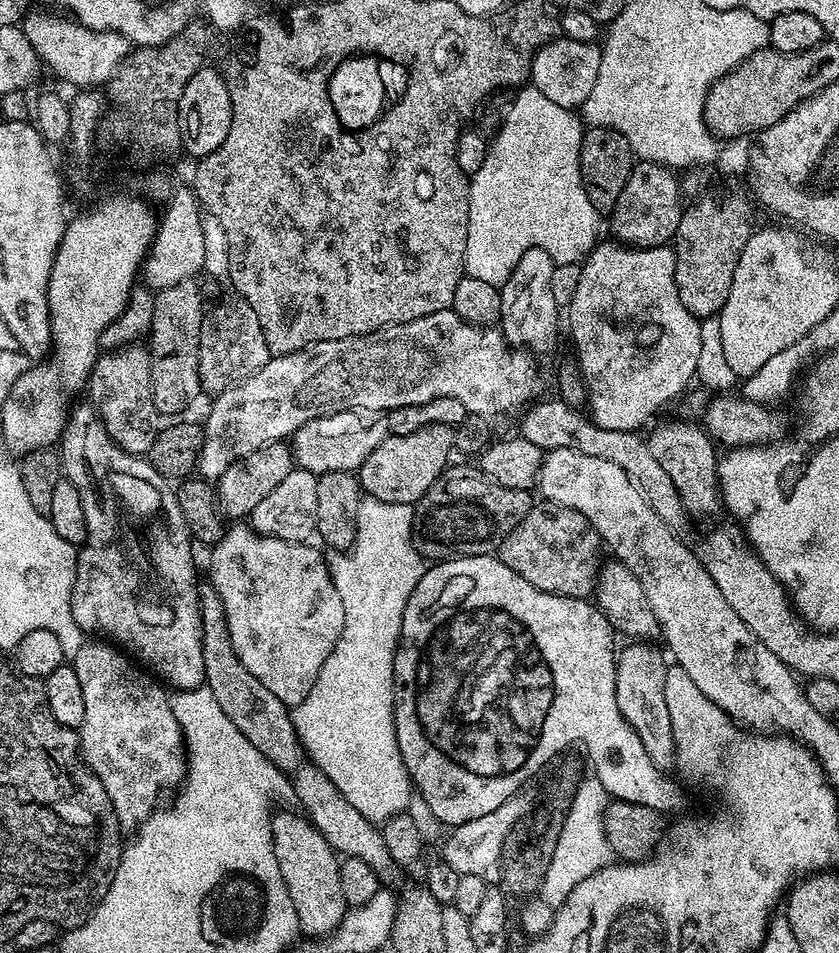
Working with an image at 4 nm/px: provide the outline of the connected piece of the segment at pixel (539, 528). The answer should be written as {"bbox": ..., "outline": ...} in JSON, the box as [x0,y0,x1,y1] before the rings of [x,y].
{"bbox":[498,502,602,598],"outline":[[[547,502],[533,503],[530,514],[522,518],[512,527],[508,537],[503,540],[498,549],[500,560],[514,574],[522,574],[530,586],[538,586],[538,590],[546,590],[550,594],[559,596],[578,596],[588,598],[593,595],[596,587],[596,574],[602,564],[602,541],[597,532],[586,522],[578,510],[570,510],[561,504],[550,504]]]}

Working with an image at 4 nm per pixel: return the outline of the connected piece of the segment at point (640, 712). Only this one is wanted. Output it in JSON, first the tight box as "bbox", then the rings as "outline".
{"bbox":[616,642,676,770],"outline":[[[628,642],[616,653],[616,697],[622,718],[644,747],[653,767],[659,770],[671,769],[676,758],[676,743],[672,737],[670,712],[666,710],[666,674],[669,665],[664,664],[665,653],[652,648],[648,642]]]}

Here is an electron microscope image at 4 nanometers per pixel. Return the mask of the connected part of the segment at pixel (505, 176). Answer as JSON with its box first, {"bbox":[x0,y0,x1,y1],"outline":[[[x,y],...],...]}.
{"bbox":[464,86,601,286],"outline":[[[533,86],[521,87],[513,96],[516,97],[513,98],[496,137],[491,137],[482,166],[478,166],[468,186],[464,275],[497,286],[510,278],[514,266],[518,266],[518,258],[522,258],[526,250],[546,250],[555,265],[580,264],[601,239],[601,213],[590,206],[590,198],[586,198],[580,177],[580,147],[586,131],[581,117],[573,110],[563,109],[557,103],[550,102]]]}

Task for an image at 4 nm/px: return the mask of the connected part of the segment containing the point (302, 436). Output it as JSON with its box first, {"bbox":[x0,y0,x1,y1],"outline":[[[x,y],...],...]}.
{"bbox":[290,408,388,474],"outline":[[[347,408],[344,412],[332,412],[306,422],[290,437],[292,459],[295,467],[317,474],[322,472],[355,473],[374,454],[384,437],[388,435],[386,415],[365,408]]]}

